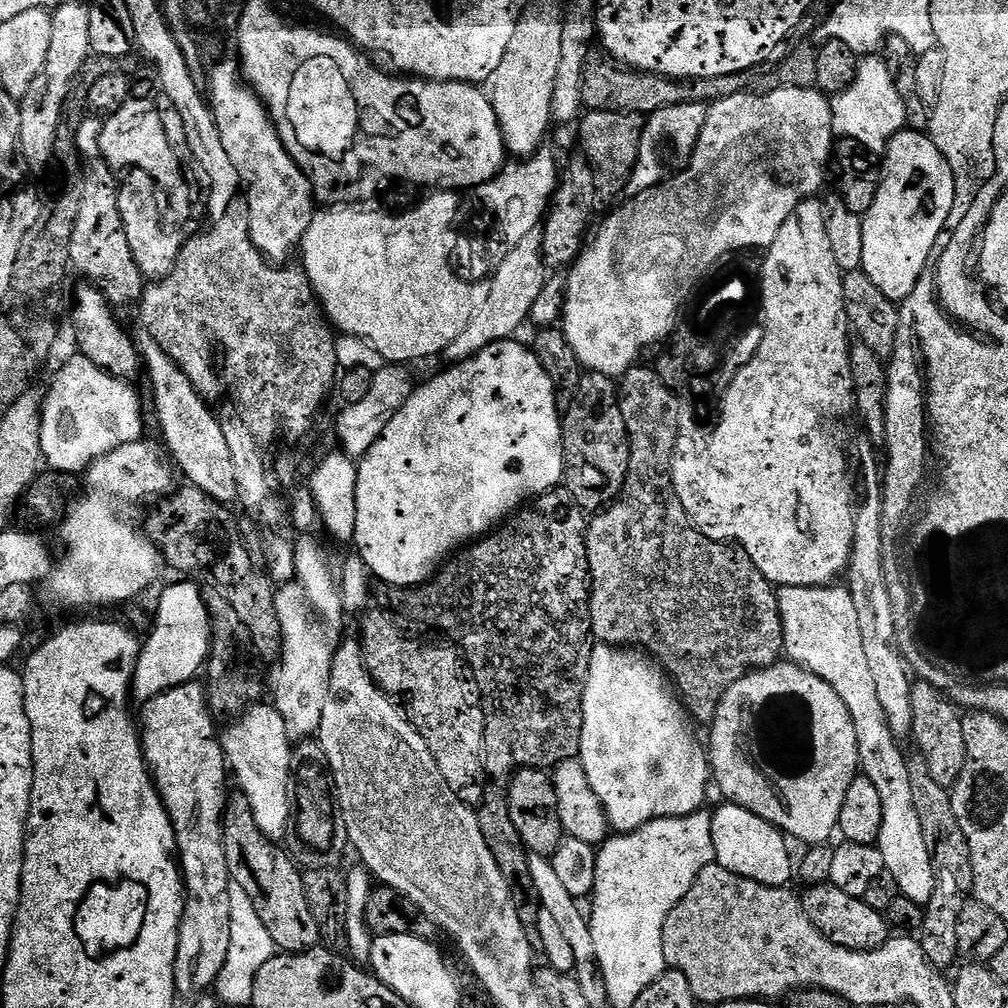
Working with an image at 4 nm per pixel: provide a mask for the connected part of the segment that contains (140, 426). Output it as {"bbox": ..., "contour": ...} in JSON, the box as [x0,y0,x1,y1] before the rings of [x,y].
{"bbox":[42,354,145,474],"contour":[[[73,354],[61,366],[60,373],[52,380],[52,389],[42,400],[42,454],[47,467],[54,472],[80,474],[98,458],[110,454],[110,450],[141,439],[145,435],[144,412],[140,409],[140,396],[132,388],[135,387],[129,381],[114,378],[106,370],[98,370],[85,356]]]}

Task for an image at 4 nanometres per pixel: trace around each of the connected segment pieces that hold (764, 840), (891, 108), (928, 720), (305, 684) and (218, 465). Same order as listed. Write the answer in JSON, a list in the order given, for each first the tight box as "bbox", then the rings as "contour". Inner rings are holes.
[{"bbox":[712,802,794,888],"contour":[[[727,802],[721,805],[720,809],[712,812],[715,863],[759,884],[779,888],[791,885],[794,880],[794,858],[792,860],[791,854],[788,853],[789,841],[785,834],[770,822],[763,821],[749,810],[743,809],[742,806]]]},{"bbox":[830,62,906,154],"contour":[[[883,62],[876,66],[876,72],[867,72],[867,67],[861,66],[856,71],[856,81],[845,92],[830,100],[833,133],[837,137],[852,140],[872,154],[883,153],[892,137],[905,127],[906,120],[902,98],[890,80],[888,69]]]},{"bbox":[910,682,966,789],"contour":[[[923,682],[913,683],[910,710],[912,711],[911,739],[916,739],[915,751],[924,757],[934,782],[952,789],[966,766],[966,741],[962,739],[962,712],[952,705],[944,692]]]},{"bbox":[270,538,346,742],"contour":[[[300,538],[295,541],[294,547],[296,549],[296,574],[294,579],[283,585],[277,591],[276,594],[276,609],[278,610],[278,626],[282,626],[282,650],[280,651],[280,658],[278,661],[278,667],[280,669],[276,672],[276,677],[272,680],[272,697],[270,697],[271,703],[278,710],[278,714],[282,714],[282,722],[286,724],[286,730],[289,737],[293,741],[299,742],[315,737],[320,731],[320,723],[322,722],[322,710],[326,710],[326,698],[330,694],[330,670],[332,669],[332,663],[334,662],[334,654],[340,649],[342,643],[342,637],[344,632],[344,619],[346,619],[346,613],[344,610],[344,603],[340,597],[340,586],[337,577],[334,575],[334,568],[328,565],[328,560],[324,557],[324,552],[315,544],[314,541],[308,540],[312,538]]]},{"bbox":[135,331,237,505],"contour":[[[141,331],[141,336],[137,335],[135,342],[146,369],[146,378],[148,376],[152,382],[156,416],[160,419],[160,432],[165,440],[163,443],[175,467],[182,473],[183,479],[184,476],[188,479],[185,481],[191,487],[210,494],[210,498],[220,504],[231,505],[237,499],[236,483],[232,473],[230,446],[226,446],[226,434],[222,434],[218,416],[208,409],[211,408],[209,401],[196,393],[190,378],[186,378],[183,370],[168,357],[162,346],[158,346],[158,342],[154,342],[148,331]]]}]

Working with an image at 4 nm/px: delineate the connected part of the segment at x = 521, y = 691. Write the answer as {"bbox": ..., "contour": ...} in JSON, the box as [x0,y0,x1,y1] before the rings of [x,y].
{"bbox":[370,486,594,954],"contour":[[[560,486],[555,490],[550,492],[544,492],[542,495],[535,497],[531,502],[525,503],[523,507],[519,509],[511,518],[503,521],[495,530],[488,533],[487,536],[467,545],[463,550],[457,551],[455,555],[451,557],[437,571],[436,575],[432,579],[427,580],[426,583],[419,585],[415,588],[403,588],[402,586],[394,586],[393,584],[387,584],[385,580],[376,580],[375,583],[371,585],[370,588],[371,595],[374,597],[375,603],[377,605],[383,606],[387,611],[391,612],[393,616],[397,618],[403,618],[403,616],[409,616],[412,620],[417,620],[420,624],[425,624],[428,628],[437,628],[440,632],[448,632],[448,636],[453,645],[462,653],[463,659],[466,661],[467,667],[470,669],[471,675],[474,677],[477,685],[478,691],[485,701],[488,700],[492,704],[497,704],[496,716],[489,715],[484,722],[484,775],[487,777],[488,781],[484,785],[484,797],[482,802],[475,809],[476,817],[478,818],[478,826],[482,830],[482,838],[486,838],[486,846],[490,846],[490,854],[494,854],[494,862],[498,862],[498,870],[502,870],[502,878],[506,878],[509,882],[514,882],[512,884],[512,897],[514,898],[514,906],[518,910],[518,918],[522,918],[522,930],[526,930],[526,938],[530,938],[530,946],[532,947],[533,953],[540,954],[543,953],[544,947],[542,946],[542,938],[538,934],[538,918],[541,914],[540,899],[538,898],[538,890],[534,890],[534,882],[530,878],[530,864],[528,862],[528,857],[530,855],[527,848],[524,847],[522,838],[518,838],[518,830],[514,830],[514,822],[510,822],[510,810],[508,809],[508,784],[512,781],[512,773],[517,772],[519,768],[538,768],[541,770],[552,770],[555,769],[557,764],[566,762],[567,760],[575,760],[579,757],[580,754],[580,739],[582,738],[582,726],[584,725],[584,683],[588,677],[588,667],[590,666],[590,658],[592,657],[592,649],[594,647],[594,637],[592,635],[592,613],[590,611],[590,573],[588,570],[588,541],[586,539],[586,512],[585,509],[581,508],[577,504],[575,498],[573,498],[569,493],[567,488]]]}

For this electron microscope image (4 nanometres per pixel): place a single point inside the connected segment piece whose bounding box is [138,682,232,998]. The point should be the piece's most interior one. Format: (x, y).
(186, 759)

